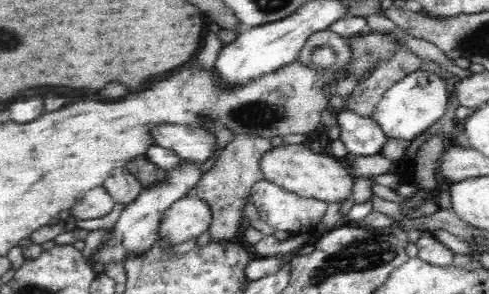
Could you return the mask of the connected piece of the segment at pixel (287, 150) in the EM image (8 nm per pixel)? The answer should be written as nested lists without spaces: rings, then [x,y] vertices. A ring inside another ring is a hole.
[[[309,142],[295,145],[279,145],[267,149],[259,157],[259,171],[263,179],[301,197],[311,197],[327,203],[343,203],[351,198],[355,179],[345,168],[344,162],[334,156],[312,151]]]

